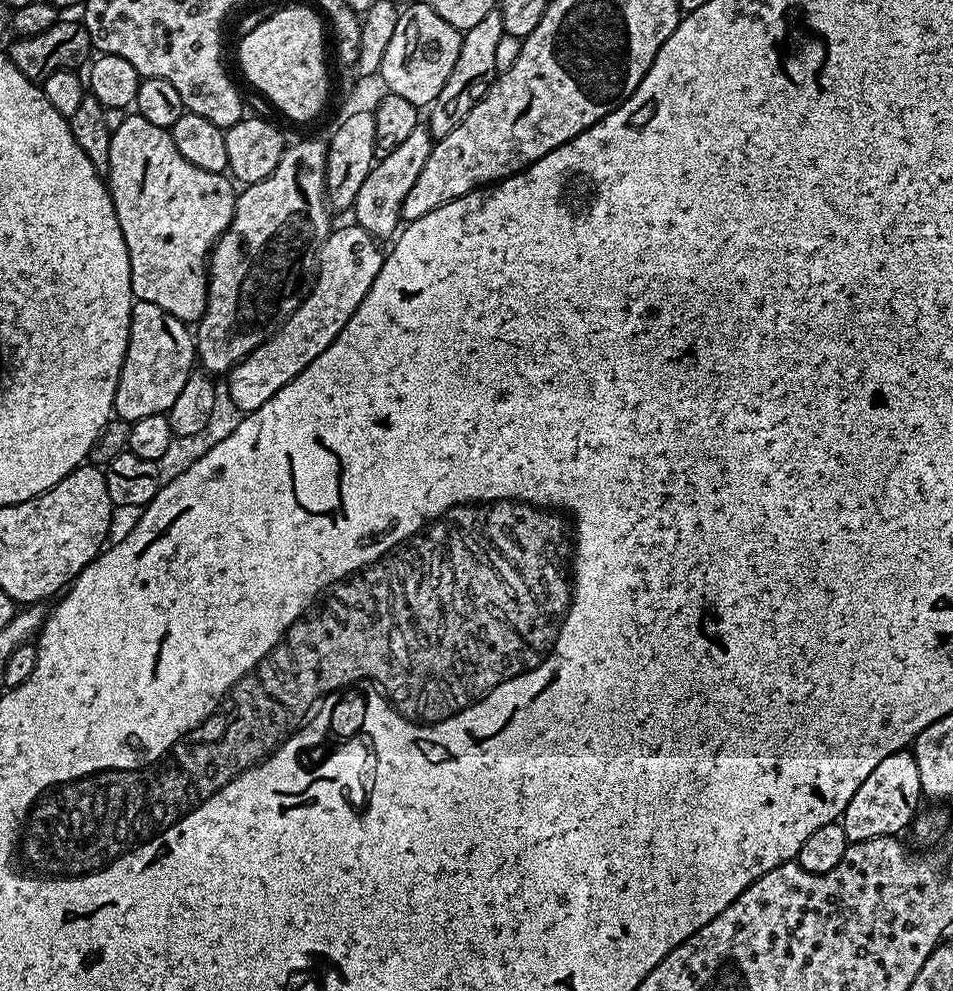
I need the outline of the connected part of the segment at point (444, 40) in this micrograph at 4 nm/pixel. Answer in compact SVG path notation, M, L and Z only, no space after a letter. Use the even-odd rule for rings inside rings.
M426 2L401 7L399 13L398 26L394 26L394 35L390 38L390 46L386 46L378 76L384 79L383 87L398 94L398 98L406 98L406 102L417 106L427 106L442 94L442 86L446 86L446 78L450 78L450 70L454 70L454 62L458 62L462 33Z

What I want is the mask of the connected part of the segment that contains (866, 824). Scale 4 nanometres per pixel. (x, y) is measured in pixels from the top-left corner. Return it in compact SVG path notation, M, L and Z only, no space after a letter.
M905 750L890 754L890 758L882 758L878 766L870 770L870 778L866 778L862 786L858 786L854 798L850 798L846 806L842 817L846 838L855 842L883 836L899 837L900 831L915 821L921 807L920 800L922 801L922 793L915 755Z

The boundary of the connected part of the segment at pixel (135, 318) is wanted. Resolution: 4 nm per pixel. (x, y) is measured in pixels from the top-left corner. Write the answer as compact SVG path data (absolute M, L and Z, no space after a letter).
M136 300L132 305L132 321L128 345L116 387L115 415L129 422L150 418L150 414L167 414L178 399L186 378L197 363L196 342L189 325L166 314L150 302Z

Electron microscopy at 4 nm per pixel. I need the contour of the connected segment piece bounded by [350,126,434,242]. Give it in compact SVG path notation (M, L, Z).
M418 126L398 147L383 153L373 163L370 174L366 174L366 182L362 182L358 189L350 215L359 228L376 237L377 241L384 242L387 236L392 238L397 235L404 215L404 203L418 182L418 174L422 174L422 166L426 166L430 158L433 143L432 133L427 127Z

